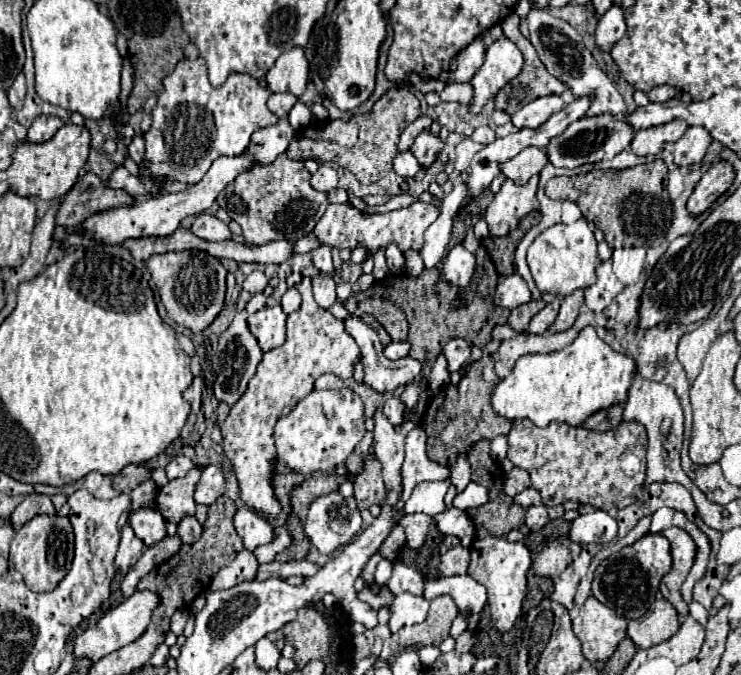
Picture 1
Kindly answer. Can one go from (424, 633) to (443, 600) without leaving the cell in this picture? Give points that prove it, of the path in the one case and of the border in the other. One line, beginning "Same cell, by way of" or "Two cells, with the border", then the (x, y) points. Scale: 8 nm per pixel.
Same cell, by way of (440, 622)

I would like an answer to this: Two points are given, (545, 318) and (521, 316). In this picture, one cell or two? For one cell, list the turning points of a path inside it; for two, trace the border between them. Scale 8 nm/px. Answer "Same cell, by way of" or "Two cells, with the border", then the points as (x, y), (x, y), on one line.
Two cells, with the border (527, 332), (532, 317), (534, 317), (534, 315), (536, 315), (538, 311), (541, 311), (547, 304)

